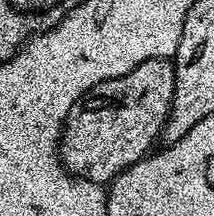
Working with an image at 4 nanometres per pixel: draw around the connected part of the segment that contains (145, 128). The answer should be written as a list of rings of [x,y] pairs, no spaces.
[[[151,59],[142,61],[142,65],[122,77],[107,79],[90,89],[84,98],[76,102],[74,109],[70,109],[64,122],[64,131],[60,134],[60,160],[66,170],[107,185],[130,165],[143,159],[153,150],[152,142],[161,138],[175,97],[175,81],[176,69],[172,59]]]

